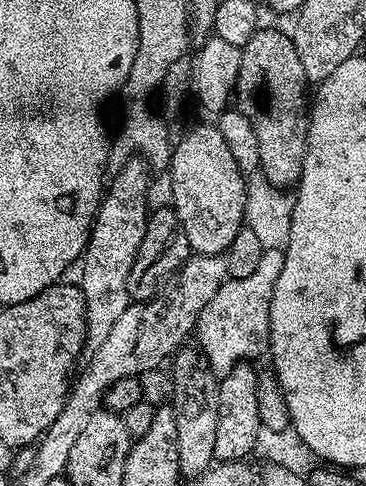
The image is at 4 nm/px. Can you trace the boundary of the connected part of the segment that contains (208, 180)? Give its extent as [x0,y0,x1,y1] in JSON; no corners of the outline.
[169,124,248,256]

